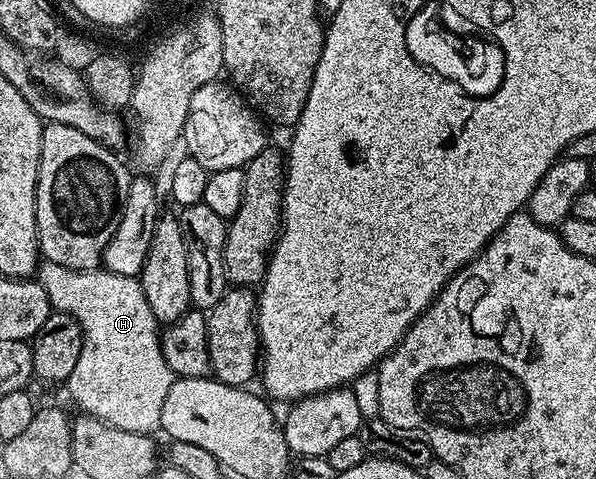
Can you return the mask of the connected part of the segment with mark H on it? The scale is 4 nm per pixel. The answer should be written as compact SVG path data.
M39 263L36 279L44 286L50 299L50 307L55 312L63 312L82 327L82 349L80 359L72 369L68 381L70 396L79 404L81 411L88 416L103 420L112 428L129 432L153 433L160 425L160 410L164 410L164 398L176 379L174 372L162 353L162 338L158 319L148 307L144 298L142 281L136 276L112 274L105 270L68 270L68 266Z

